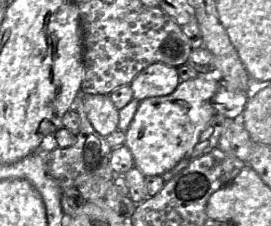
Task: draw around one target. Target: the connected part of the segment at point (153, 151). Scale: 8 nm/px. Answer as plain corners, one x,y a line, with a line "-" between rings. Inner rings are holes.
198,75
195,79
180,82
170,95
149,97
139,102
125,133
124,145
131,151
135,167
144,176
163,175
192,150
200,132
216,113
213,97
218,87
218,81
208,75

